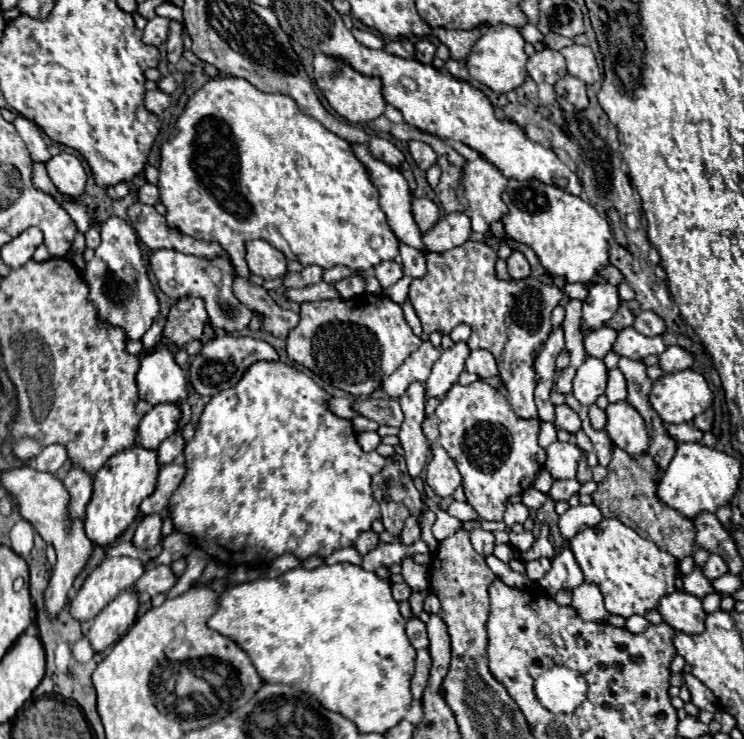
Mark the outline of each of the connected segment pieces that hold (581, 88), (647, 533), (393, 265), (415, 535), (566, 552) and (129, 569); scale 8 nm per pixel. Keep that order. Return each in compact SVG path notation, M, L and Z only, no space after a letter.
M563 76L557 80L555 84L555 94L557 94L557 102L565 112L573 112L573 110L583 110L589 104L587 92L585 92L585 84L575 78L575 76Z
M613 446L613 458L607 466L607 478L597 484L597 490L591 494L591 498L605 518L621 520L623 524L639 532L639 536L643 536L645 540L655 542L659 548L663 548L677 560L683 560L693 552L695 526L689 518L681 516L679 512L657 500L655 496L657 472L659 466L647 452L643 452L639 458L633 458L627 452L623 452L619 446Z
M389 260L389 262L381 262L381 264L375 268L375 276L377 276L377 280L381 282L383 288L389 288L389 286L393 286L397 280L403 278L403 270L401 270L401 266L399 266L395 260Z
M409 516L405 520L405 528L401 532L401 542L403 544L413 544L415 540L421 538L421 528L419 528L419 516Z
M563 546L563 550L551 558L551 570L539 580L539 586L549 596L555 596L559 590L573 590L579 584L583 584L583 574L575 564L571 548Z
M107 556L101 564L97 564L93 568L93 572L85 578L83 586L75 592L71 604L69 604L69 612L75 620L91 620L95 618L119 592L123 592L125 588L131 588L135 584L135 580L139 580L139 576L145 572L143 562L137 558L129 558L129 556Z

